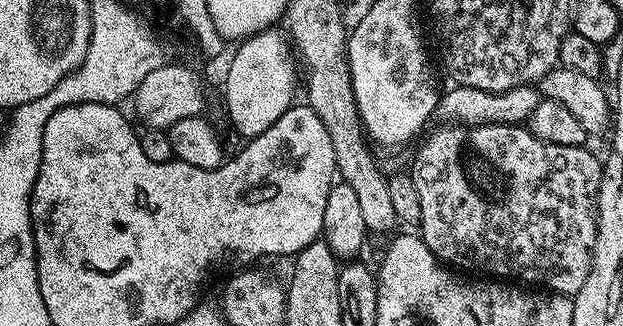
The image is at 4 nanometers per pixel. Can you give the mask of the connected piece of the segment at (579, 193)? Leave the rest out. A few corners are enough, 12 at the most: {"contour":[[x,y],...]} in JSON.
{"contour":[[523,125],[409,167],[440,263],[574,297],[603,180]]}

